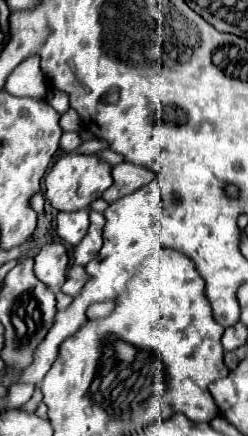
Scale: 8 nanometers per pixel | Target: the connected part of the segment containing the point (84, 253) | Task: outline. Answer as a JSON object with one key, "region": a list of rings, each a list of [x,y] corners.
{"region":[[[90,210],[90,228],[84,240],[74,248],[74,262],[86,266],[92,258],[98,256],[102,248],[102,228],[104,228],[104,214]]]}

